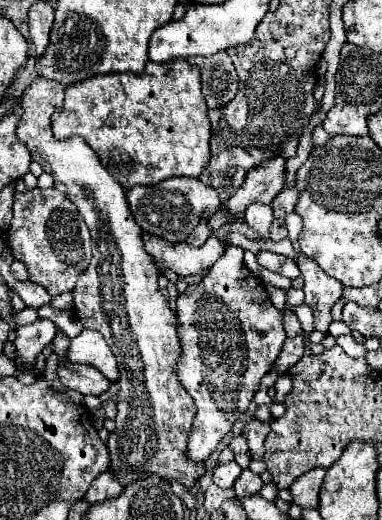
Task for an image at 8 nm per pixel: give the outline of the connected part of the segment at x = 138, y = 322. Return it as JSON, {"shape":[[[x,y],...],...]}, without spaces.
{"shape":[[[35,77],[29,85],[25,85],[21,95],[21,121],[17,125],[17,137],[21,143],[29,147],[29,153],[33,161],[37,161],[45,173],[49,173],[55,179],[55,189],[65,193],[83,215],[89,231],[91,231],[91,243],[93,243],[93,259],[87,267],[87,271],[79,277],[75,289],[73,289],[73,301],[75,301],[75,317],[83,323],[85,329],[99,331],[107,345],[111,347],[117,363],[119,363],[119,403],[117,403],[117,419],[115,419],[115,433],[111,433],[107,447],[111,453],[111,471],[119,479],[123,487],[131,485],[137,479],[145,479],[147,475],[159,475],[165,481],[179,481],[185,487],[193,487],[195,481],[205,473],[203,463],[193,463],[185,455],[187,437],[191,431],[191,423],[195,417],[195,403],[189,397],[189,393],[183,389],[175,375],[175,363],[181,357],[181,345],[177,337],[177,317],[169,309],[167,299],[161,295],[157,287],[159,271],[151,259],[151,255],[145,253],[141,243],[141,227],[135,223],[123,187],[107,173],[107,169],[97,159],[95,151],[81,139],[81,137],[69,137],[69,139],[55,139],[51,131],[51,111],[59,103],[63,103],[63,91],[65,87],[59,87],[59,83],[51,83],[51,79]]]}

